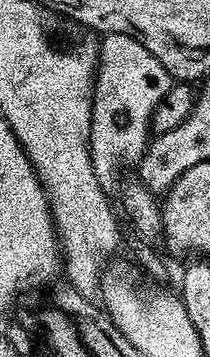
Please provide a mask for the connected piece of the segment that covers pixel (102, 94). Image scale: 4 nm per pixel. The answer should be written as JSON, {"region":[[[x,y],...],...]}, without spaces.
{"region":[[[112,33],[103,35],[99,42],[89,154],[97,182],[108,196],[119,187],[118,172],[122,166],[137,163],[149,145],[152,113],[172,88],[174,79],[160,60],[134,37]]]}

